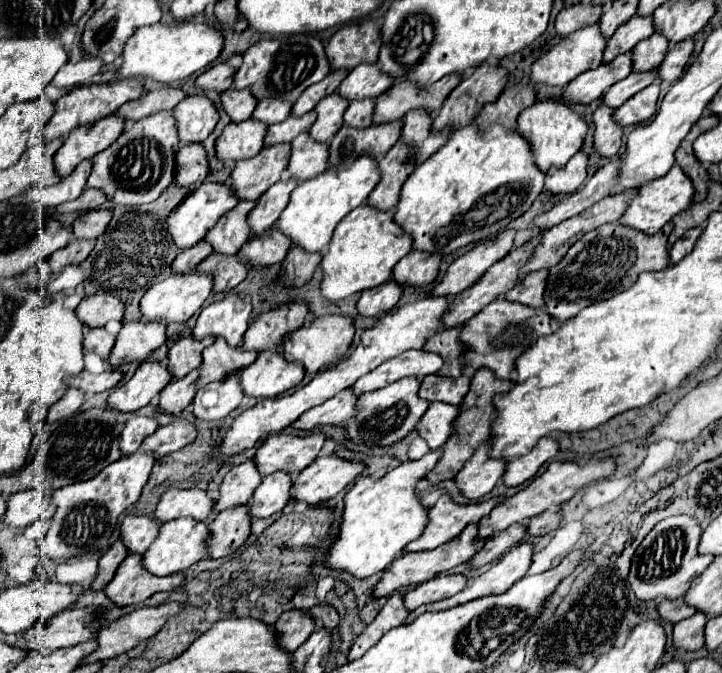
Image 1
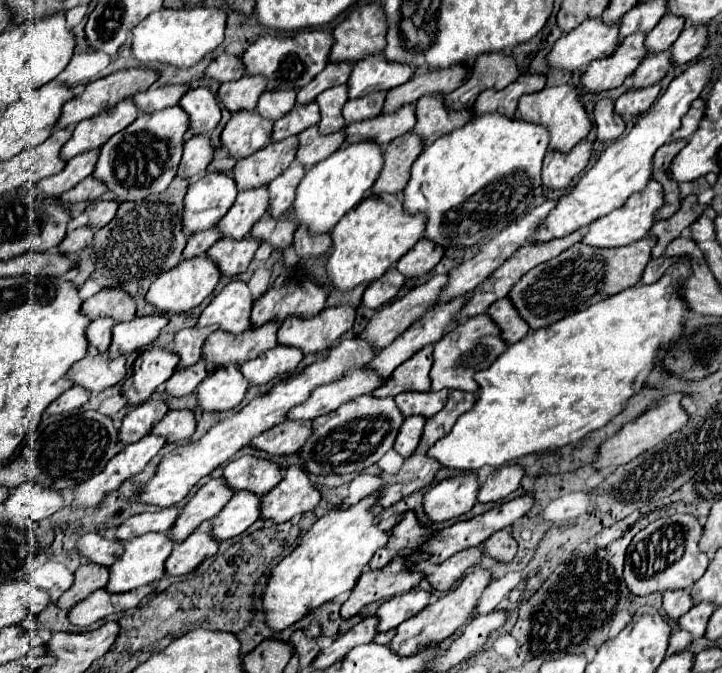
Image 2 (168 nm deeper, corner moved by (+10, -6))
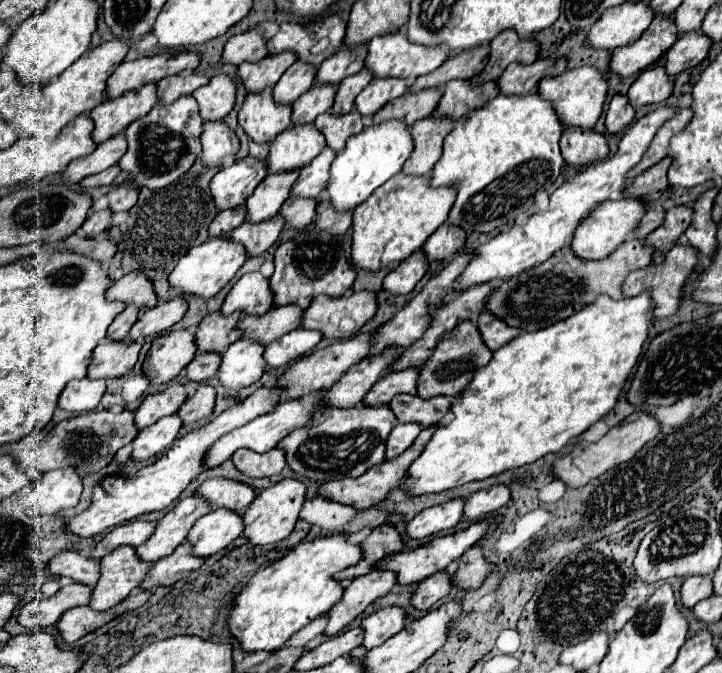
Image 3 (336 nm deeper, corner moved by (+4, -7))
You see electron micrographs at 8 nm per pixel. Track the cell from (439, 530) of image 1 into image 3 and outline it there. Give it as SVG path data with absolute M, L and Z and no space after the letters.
M381 524L379 528L375 528L371 532L371 536L367 536L361 542L361 548L363 548L363 560L355 568L351 566L351 568L343 570L337 578L349 578L351 580L351 578L357 578L361 574L367 574L375 568L375 564L379 560L403 550L405 544L403 544L403 538L393 524Z

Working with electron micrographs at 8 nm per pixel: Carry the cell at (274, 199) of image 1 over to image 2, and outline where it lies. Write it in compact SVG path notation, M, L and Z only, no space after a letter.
M291 163L287 171L283 171L277 179L269 183L269 193L271 193L271 215L281 215L287 213L293 207L295 201L295 191L301 179L305 177L305 167L301 163Z

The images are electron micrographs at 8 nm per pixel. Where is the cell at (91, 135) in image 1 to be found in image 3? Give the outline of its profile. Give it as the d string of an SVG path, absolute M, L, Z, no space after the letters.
M147 84L139 90L127 92L115 100L105 100L91 110L91 120L95 122L93 142L101 144L111 136L123 132L131 122L147 114L157 104L155 84Z

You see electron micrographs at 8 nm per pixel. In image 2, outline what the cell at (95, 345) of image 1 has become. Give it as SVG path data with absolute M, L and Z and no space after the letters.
M111 317L95 319L87 329L89 339L89 355L107 355L107 349L111 345L111 329L117 321Z

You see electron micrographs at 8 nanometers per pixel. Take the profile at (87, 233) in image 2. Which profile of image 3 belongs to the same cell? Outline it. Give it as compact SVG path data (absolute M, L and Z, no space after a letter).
M101 210L101 212L93 212L85 222L83 222L83 232L85 236L103 236L109 228L111 228L111 212L109 210Z

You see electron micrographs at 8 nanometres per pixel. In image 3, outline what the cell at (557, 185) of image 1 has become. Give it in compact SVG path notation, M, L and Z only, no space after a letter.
M567 128L559 140L559 146L565 164L577 170L581 170L587 164L593 164L595 160L599 162L609 154L605 136L597 134L595 130Z

